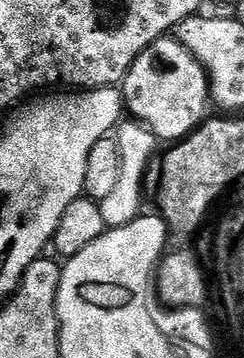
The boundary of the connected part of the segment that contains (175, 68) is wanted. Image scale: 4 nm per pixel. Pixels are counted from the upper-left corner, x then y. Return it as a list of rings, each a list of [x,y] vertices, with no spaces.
[[[175,37],[154,41],[136,58],[124,78],[122,94],[127,114],[135,122],[150,128],[160,141],[183,139],[192,134],[209,114],[208,74],[190,49],[186,49],[186,45],[179,43]]]

